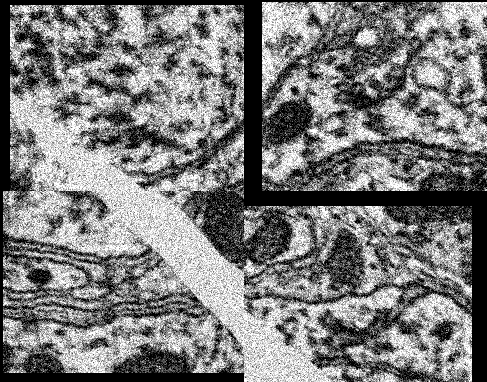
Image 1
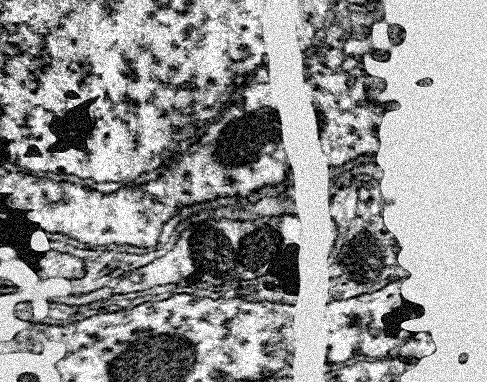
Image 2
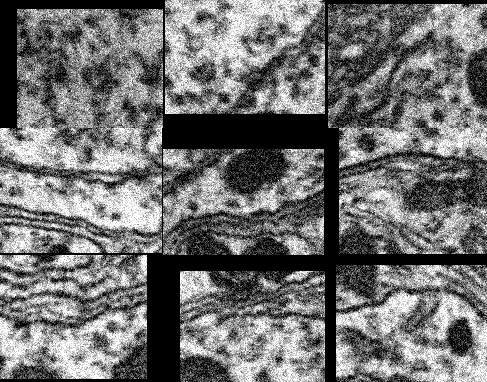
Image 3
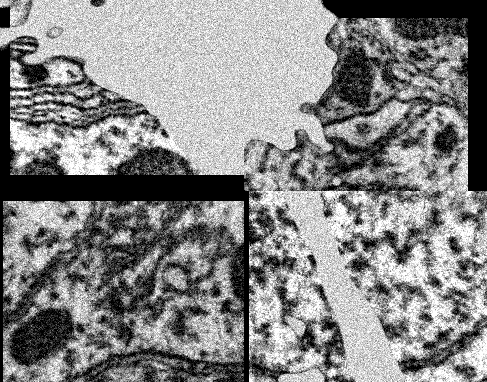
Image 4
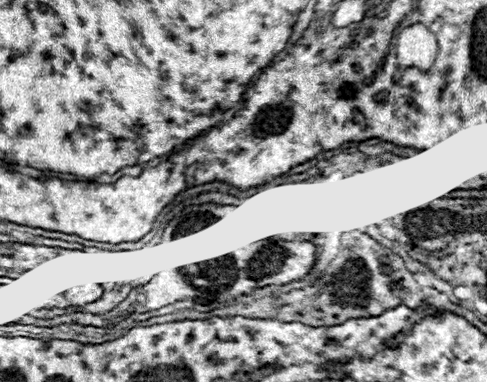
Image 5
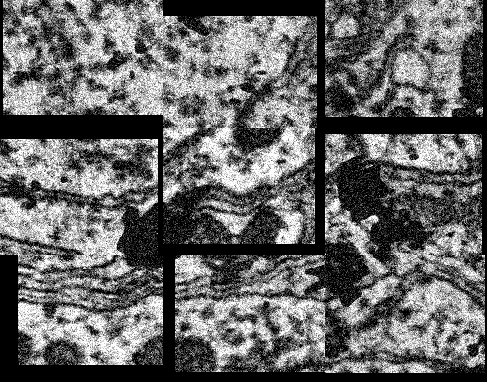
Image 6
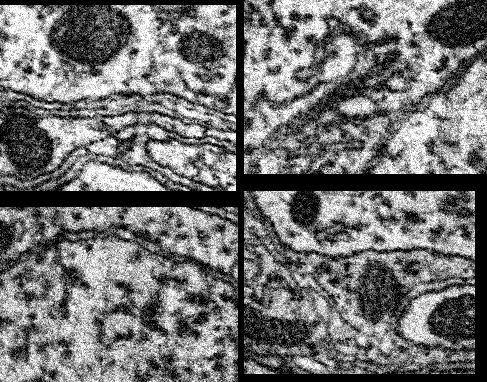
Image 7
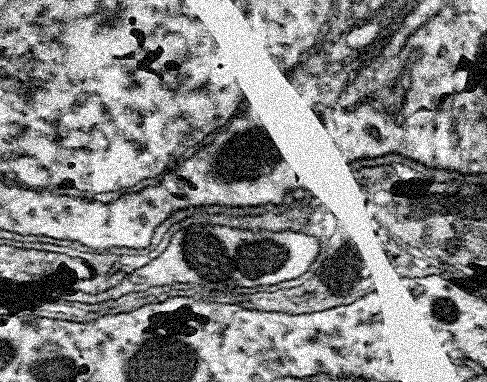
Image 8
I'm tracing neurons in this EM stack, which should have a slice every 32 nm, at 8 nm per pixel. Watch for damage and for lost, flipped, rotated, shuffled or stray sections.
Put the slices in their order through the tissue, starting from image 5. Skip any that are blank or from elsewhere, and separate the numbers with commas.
5, 6, 1, 4, 3, 2, 8, 7

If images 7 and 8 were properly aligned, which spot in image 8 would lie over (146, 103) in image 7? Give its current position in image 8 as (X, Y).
(101, 309)

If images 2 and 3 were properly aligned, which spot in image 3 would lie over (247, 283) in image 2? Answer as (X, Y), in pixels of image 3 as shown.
(274, 294)

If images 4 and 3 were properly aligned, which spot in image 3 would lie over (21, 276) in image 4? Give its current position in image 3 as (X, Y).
(237, 73)

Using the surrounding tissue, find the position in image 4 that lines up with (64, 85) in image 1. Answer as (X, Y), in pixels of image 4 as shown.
(288, 287)

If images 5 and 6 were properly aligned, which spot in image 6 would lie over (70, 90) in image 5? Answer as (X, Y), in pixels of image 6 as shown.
(80, 102)

